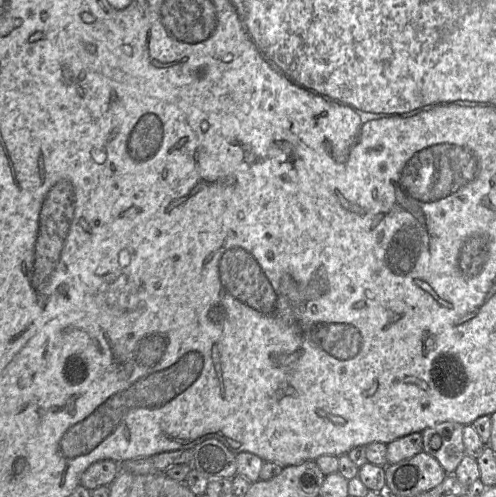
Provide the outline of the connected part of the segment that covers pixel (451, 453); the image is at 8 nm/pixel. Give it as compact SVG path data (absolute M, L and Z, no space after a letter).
M444 421L421 432L423 451L437 459L446 473L453 473L465 455L463 428L460 423Z

